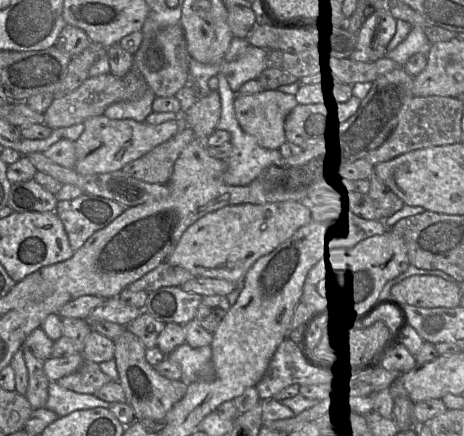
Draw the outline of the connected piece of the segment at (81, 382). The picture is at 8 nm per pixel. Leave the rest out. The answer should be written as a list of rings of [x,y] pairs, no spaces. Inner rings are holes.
[[[84,358],[82,365],[75,372],[61,377],[56,382],[67,390],[94,394],[111,381],[111,378],[102,372],[99,364]]]

